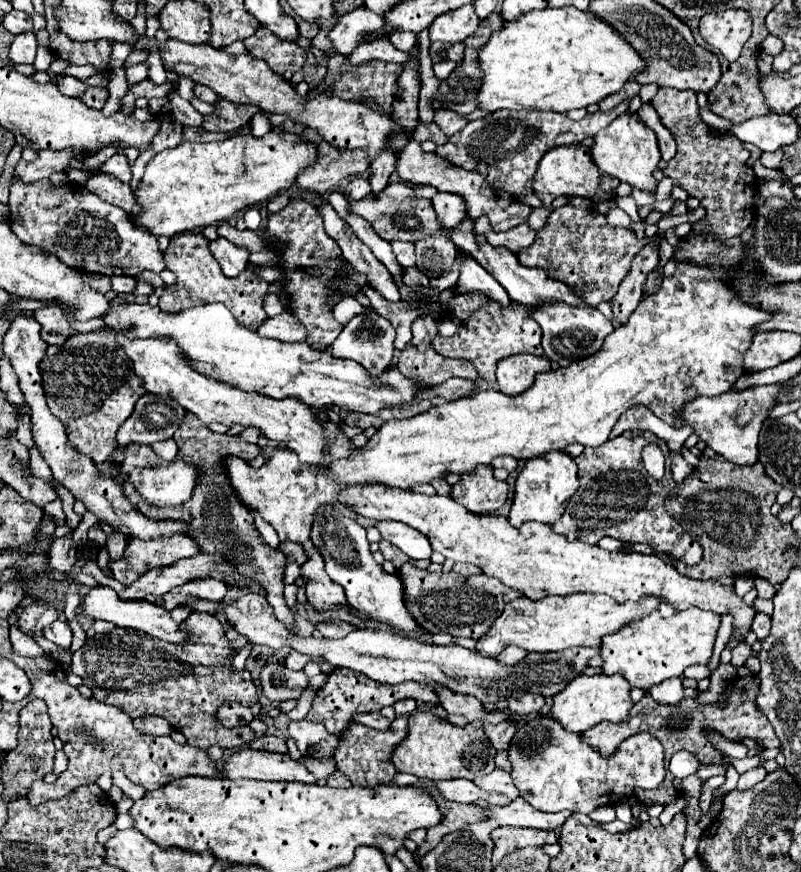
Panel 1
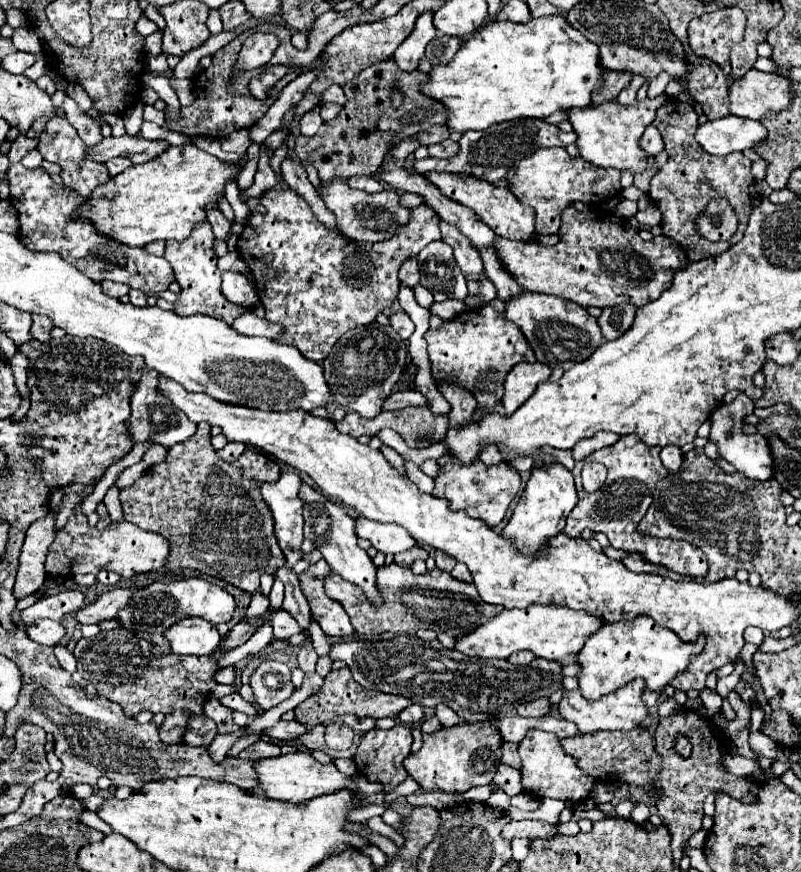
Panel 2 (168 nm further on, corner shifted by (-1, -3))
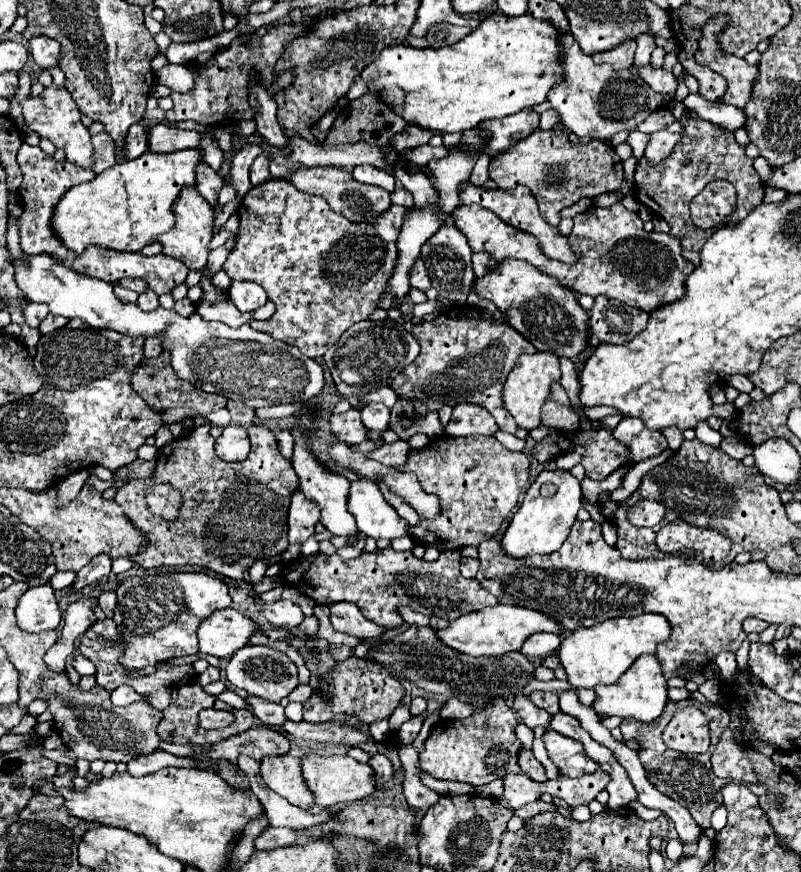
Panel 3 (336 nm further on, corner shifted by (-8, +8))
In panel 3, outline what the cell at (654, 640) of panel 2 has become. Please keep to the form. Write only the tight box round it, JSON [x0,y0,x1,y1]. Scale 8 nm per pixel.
[560,614,670,688]

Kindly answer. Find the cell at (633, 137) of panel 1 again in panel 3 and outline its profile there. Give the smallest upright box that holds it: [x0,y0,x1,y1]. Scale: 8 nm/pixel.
[548,34,674,140]

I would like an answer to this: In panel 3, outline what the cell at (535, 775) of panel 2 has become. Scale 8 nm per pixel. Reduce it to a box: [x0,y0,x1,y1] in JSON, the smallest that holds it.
[514,694,550,730]

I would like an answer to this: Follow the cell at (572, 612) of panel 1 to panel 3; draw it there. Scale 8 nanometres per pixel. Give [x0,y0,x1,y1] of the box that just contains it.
[438,604,564,656]

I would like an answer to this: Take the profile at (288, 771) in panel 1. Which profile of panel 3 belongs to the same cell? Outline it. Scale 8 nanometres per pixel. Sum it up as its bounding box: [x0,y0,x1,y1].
[302,754,376,806]

